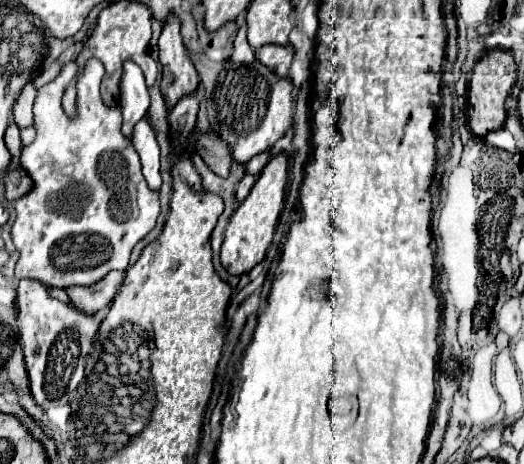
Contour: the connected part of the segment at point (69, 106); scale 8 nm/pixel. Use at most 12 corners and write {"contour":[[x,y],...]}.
{"contour":[[75,81],[63,95],[63,109],[67,115],[75,113]]}

